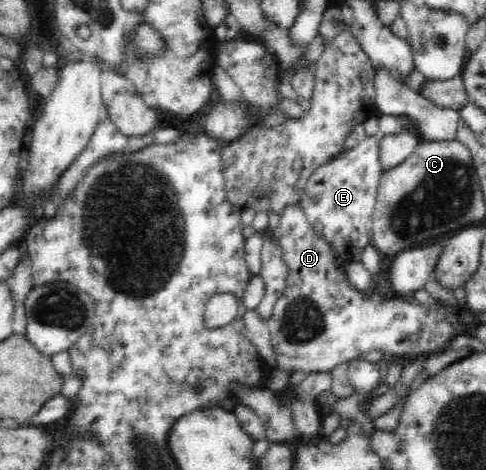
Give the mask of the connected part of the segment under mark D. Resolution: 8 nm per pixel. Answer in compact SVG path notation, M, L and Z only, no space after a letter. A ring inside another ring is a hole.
M298 203L286 206L279 220L276 244L282 250L282 260L288 265L284 292L276 300L272 316L266 324L270 329L270 345L276 353L277 367L293 373L303 370L305 373L331 372L342 362L359 359L362 354L378 350L386 357L408 360L416 354L434 354L444 350L454 342L454 328L452 323L459 315L456 309L447 307L440 300L429 300L425 304L414 301L411 297L396 298L396 300L382 300L372 302L370 296L356 290L344 275L344 266L336 263L336 253L332 246L312 230L306 219L303 208Z

